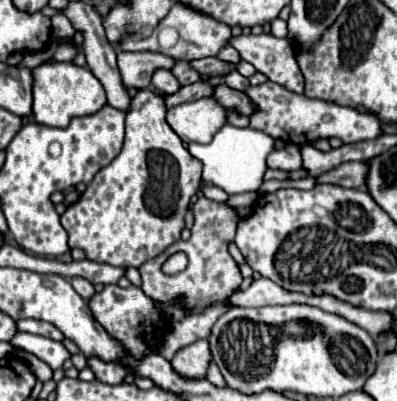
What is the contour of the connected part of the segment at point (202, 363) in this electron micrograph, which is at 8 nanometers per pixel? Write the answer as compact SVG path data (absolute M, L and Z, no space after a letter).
M197 340L195 344L177 352L171 360L173 370L181 374L181 378L205 378L207 368L211 364L211 352L207 340Z

